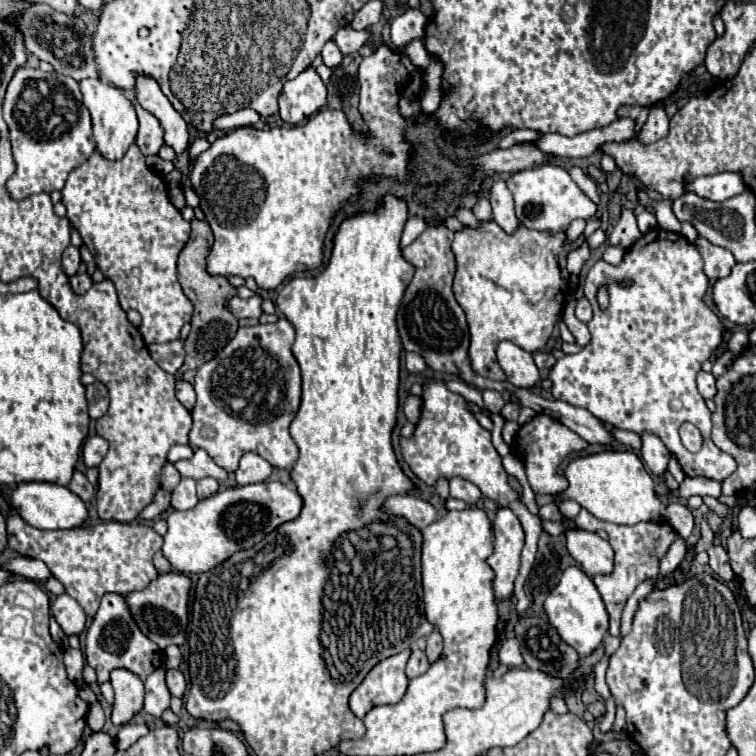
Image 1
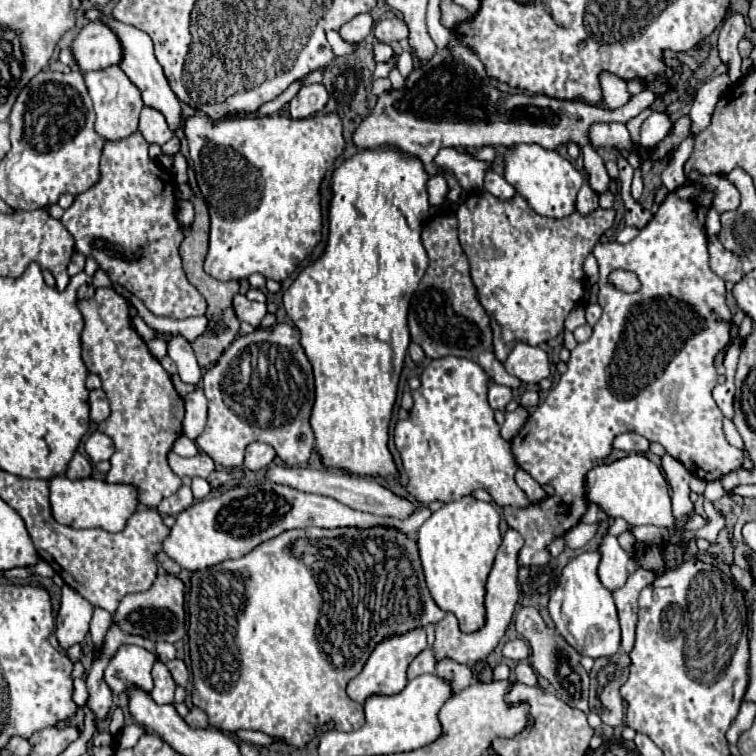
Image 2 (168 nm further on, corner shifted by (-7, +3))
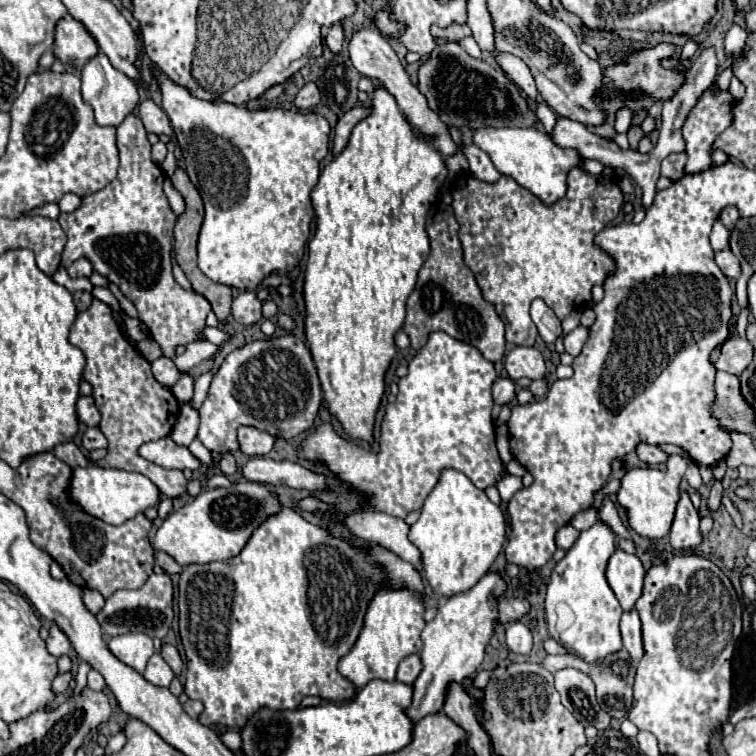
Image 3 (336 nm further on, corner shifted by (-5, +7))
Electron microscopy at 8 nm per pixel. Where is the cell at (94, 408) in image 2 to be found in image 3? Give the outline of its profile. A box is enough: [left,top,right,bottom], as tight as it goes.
[76,396,100,426]

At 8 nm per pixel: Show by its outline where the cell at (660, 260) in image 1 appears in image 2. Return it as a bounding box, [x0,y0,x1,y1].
[504,184,744,568]

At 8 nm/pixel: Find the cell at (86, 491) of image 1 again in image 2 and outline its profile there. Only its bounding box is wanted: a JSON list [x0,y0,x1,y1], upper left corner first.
[66,452,92,480]

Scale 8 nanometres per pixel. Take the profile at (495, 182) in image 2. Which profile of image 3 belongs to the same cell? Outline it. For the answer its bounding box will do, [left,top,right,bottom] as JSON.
[464,146,500,184]

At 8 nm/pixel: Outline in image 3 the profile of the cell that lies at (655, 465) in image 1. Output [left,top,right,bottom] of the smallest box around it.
[670,490,702,550]

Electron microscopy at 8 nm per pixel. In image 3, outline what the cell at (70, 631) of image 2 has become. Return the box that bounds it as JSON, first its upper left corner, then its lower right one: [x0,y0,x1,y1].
[46,624,72,656]

